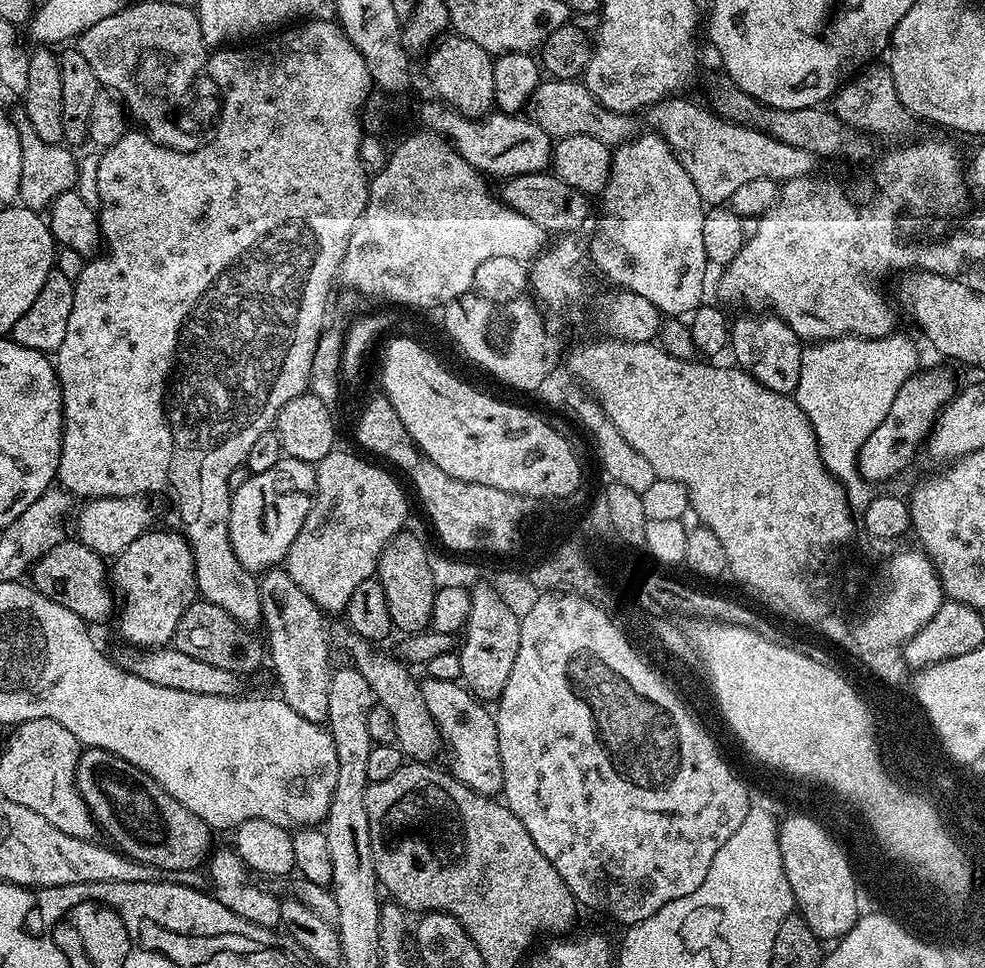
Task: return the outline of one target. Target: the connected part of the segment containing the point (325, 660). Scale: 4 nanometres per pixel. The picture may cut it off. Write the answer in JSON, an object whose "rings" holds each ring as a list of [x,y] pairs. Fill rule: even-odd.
{"rings":[[[281,567],[261,575],[260,597],[263,606],[263,627],[266,626],[268,658],[280,684],[279,695],[295,710],[315,724],[324,724],[330,710],[330,686],[333,674],[330,666],[330,636],[326,634],[324,614],[316,603],[290,579]]]}

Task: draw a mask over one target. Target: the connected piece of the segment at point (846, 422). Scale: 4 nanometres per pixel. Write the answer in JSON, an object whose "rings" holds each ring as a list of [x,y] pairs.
{"rings":[[[900,335],[885,336],[883,340],[871,340],[865,336],[840,336],[837,340],[809,343],[802,354],[802,370],[798,370],[798,386],[794,393],[796,405],[806,414],[814,430],[820,457],[828,473],[844,487],[848,503],[856,510],[870,506],[874,495],[873,485],[860,473],[862,446],[866,438],[878,430],[882,418],[886,418],[898,390],[918,370],[919,364],[916,363],[920,360],[920,352],[915,342],[908,336]]]}

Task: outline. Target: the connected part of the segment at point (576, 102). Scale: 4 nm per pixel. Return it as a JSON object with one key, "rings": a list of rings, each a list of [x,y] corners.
{"rings":[[[541,79],[540,85],[536,87],[531,100],[528,101],[527,111],[530,113],[531,120],[538,126],[542,126],[542,130],[546,130],[546,134],[553,138],[586,134],[590,138],[598,138],[598,142],[603,144],[619,146],[634,136],[633,117],[599,104],[594,94],[590,94],[590,90],[579,79]]]}

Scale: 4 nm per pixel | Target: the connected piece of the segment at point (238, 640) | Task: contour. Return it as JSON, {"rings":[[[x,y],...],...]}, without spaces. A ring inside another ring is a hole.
{"rings":[[[197,600],[178,620],[173,645],[190,658],[246,676],[248,672],[254,671],[261,664],[262,658],[264,662],[266,656],[263,641],[261,639],[259,641],[254,635],[256,634],[253,631],[242,627],[220,606],[214,606],[213,603],[205,600]]]}

